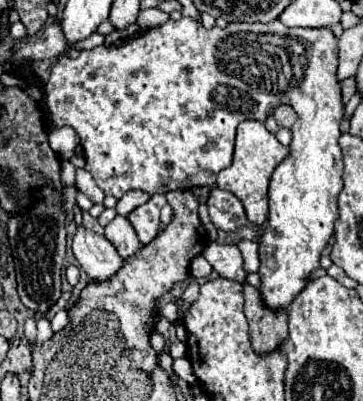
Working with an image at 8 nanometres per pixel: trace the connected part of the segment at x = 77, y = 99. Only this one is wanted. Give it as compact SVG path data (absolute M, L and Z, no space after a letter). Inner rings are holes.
M181 17L179 21L167 21L165 25L159 25L155 29L149 29L141 33L139 37L119 45L119 47L95 47L91 51L81 51L77 59L71 59L67 55L61 55L59 61L55 63L49 81L43 87L43 97L45 97L45 107L49 111L49 119L55 127L69 125L77 131L81 139L81 147L85 153L85 169L93 175L95 183L103 189L105 195L113 195L121 199L129 189L141 189L147 193L167 193L169 189L193 189L193 187L213 187L217 181L217 175L221 169L231 165L231 155L233 155L233 143L235 143L235 133L237 125L247 119L255 121L265 121L267 117L273 115L277 105L291 105L295 113L299 115L299 121L293 125L293 143L291 153L277 165L277 171L271 175L271 185L269 185L269 219L265 223L265 233L259 241L259 275L261 275L261 295L267 307L271 309L285 309L297 295L299 291L307 285L307 277L319 267L319 257L321 251L325 249L327 241L333 235L333 225L339 219L339 205L337 197L339 191L343 189L343 153L339 147L339 123L343 119L343 103L341 103L341 81L337 77L337 37L329 27L321 29L291 29L285 27L281 21L269 21L269 23L229 23L227 27L211 27L205 29L199 21L191 17Z

